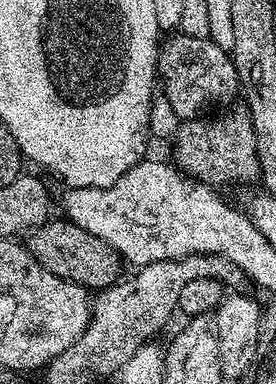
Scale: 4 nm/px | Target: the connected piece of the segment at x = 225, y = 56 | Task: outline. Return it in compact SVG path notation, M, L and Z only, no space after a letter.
M169 35L160 42L157 54L159 85L165 88L169 105L181 119L197 119L213 105L213 101L229 101L238 96L239 82L232 56L208 37Z

